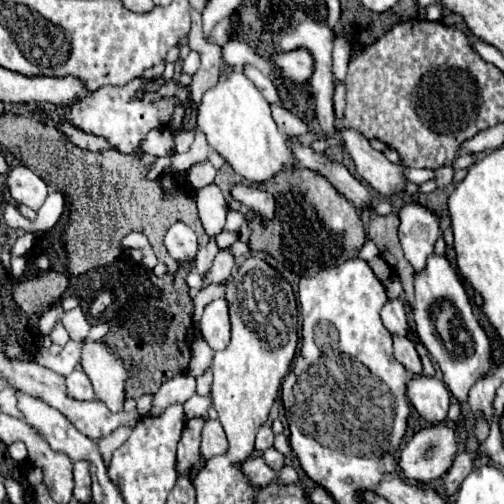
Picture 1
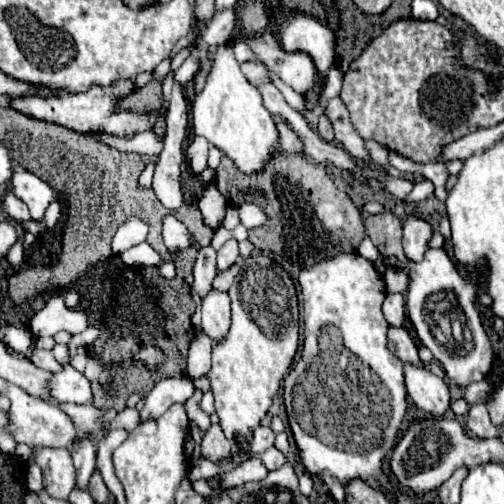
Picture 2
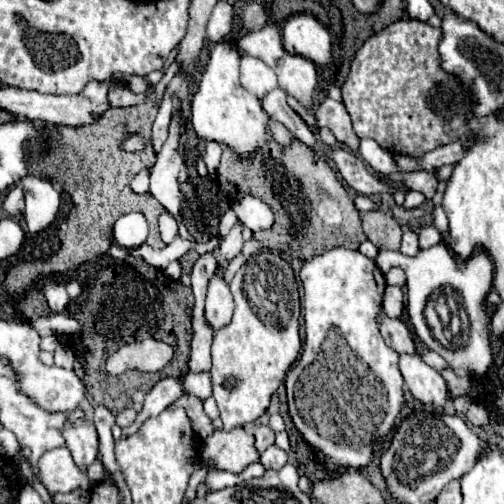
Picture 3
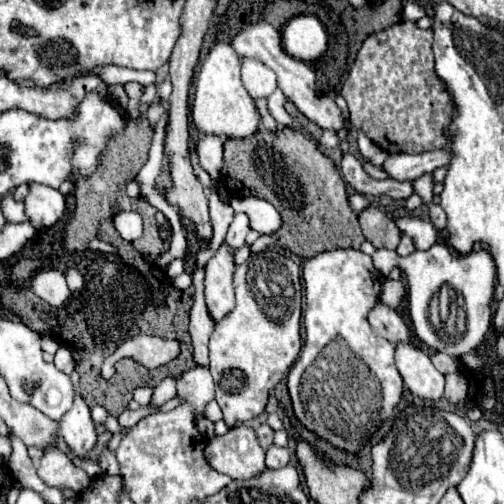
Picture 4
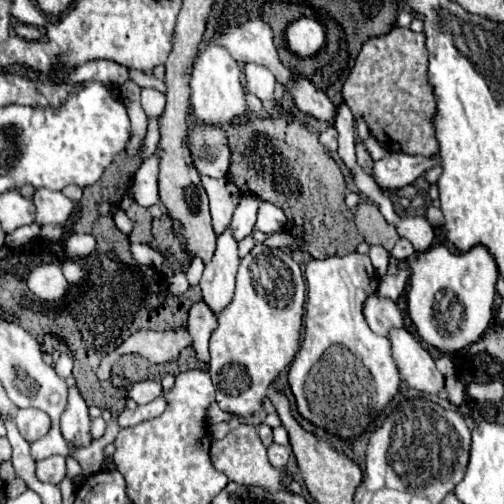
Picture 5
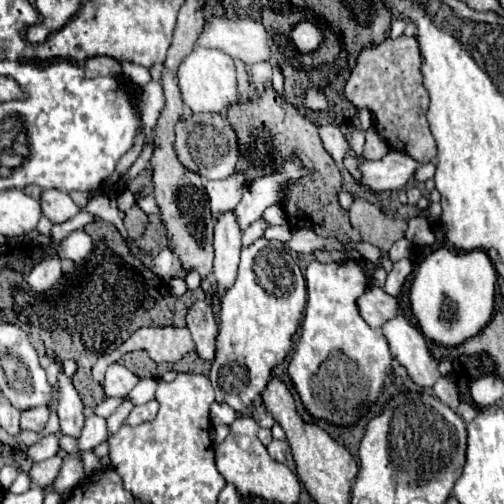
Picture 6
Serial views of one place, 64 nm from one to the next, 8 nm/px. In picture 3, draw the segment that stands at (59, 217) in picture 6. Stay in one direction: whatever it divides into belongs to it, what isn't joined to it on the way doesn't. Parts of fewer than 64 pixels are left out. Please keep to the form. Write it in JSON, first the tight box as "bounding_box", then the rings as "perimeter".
{"bounding_box":[20,178,60,237],"perimeter":[[[22,178],[20,184],[24,186],[26,196],[26,208],[24,208],[24,220],[28,224],[28,237],[44,230],[56,220],[56,214],[60,210],[60,190],[54,188],[48,180],[40,178]]]}

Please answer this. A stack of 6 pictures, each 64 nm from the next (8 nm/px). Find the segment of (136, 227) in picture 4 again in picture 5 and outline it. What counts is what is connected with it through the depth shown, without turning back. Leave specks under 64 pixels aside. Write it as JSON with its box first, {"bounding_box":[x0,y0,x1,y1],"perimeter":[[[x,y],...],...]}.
{"bounding_box":[113,210,134,236],"perimeter":[[[118,210],[116,212],[116,216],[113,216],[114,222],[116,222],[116,226],[128,236],[130,232],[132,232],[132,228],[134,228],[134,222],[126,216],[126,212],[122,212],[122,210]]]}

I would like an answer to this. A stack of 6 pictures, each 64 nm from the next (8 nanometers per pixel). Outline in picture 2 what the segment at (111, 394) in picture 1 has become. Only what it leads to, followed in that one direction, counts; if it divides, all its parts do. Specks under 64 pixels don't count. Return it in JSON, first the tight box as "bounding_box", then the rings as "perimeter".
{"bounding_box":[84,356,112,384],"perimeter":[[[88,356],[88,364],[86,364],[86,370],[84,370],[84,376],[86,376],[90,382],[98,380],[98,382],[102,382],[102,384],[108,384],[108,382],[112,380],[112,378],[106,374],[104,366],[100,364],[100,360],[96,360],[96,358],[92,358],[92,356]]]}

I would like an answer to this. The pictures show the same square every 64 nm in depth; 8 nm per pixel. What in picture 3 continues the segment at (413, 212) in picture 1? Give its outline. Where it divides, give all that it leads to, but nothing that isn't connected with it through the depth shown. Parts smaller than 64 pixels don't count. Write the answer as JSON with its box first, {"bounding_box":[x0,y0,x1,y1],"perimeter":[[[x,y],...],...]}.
{"bounding_box":[400,230,420,256],"perimeter":[[[406,230],[404,236],[402,236],[402,248],[400,248],[402,254],[408,254],[408,256],[416,256],[420,252],[420,246],[418,246],[418,234],[412,232],[412,230]]]}

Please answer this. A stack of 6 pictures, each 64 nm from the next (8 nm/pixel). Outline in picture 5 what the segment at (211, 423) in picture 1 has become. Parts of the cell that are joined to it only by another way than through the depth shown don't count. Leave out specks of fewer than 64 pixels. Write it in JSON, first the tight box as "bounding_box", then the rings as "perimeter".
{"bounding_box":[210,424,284,492],"perimeter":[[[240,424],[236,428],[232,428],[226,438],[214,440],[210,456],[212,456],[214,468],[224,472],[228,476],[228,480],[232,480],[236,484],[262,486],[262,488],[268,488],[268,492],[276,492],[282,488],[282,472],[284,470],[272,468],[272,464],[268,462],[268,456],[266,456],[266,448],[260,442],[258,432],[252,424]]]}

